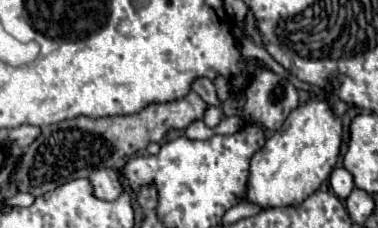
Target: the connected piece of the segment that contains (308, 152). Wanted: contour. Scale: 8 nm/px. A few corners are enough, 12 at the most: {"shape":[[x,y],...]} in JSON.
{"shape":[[326,93],[250,159],[244,201],[298,207],[330,175],[342,123]]}

